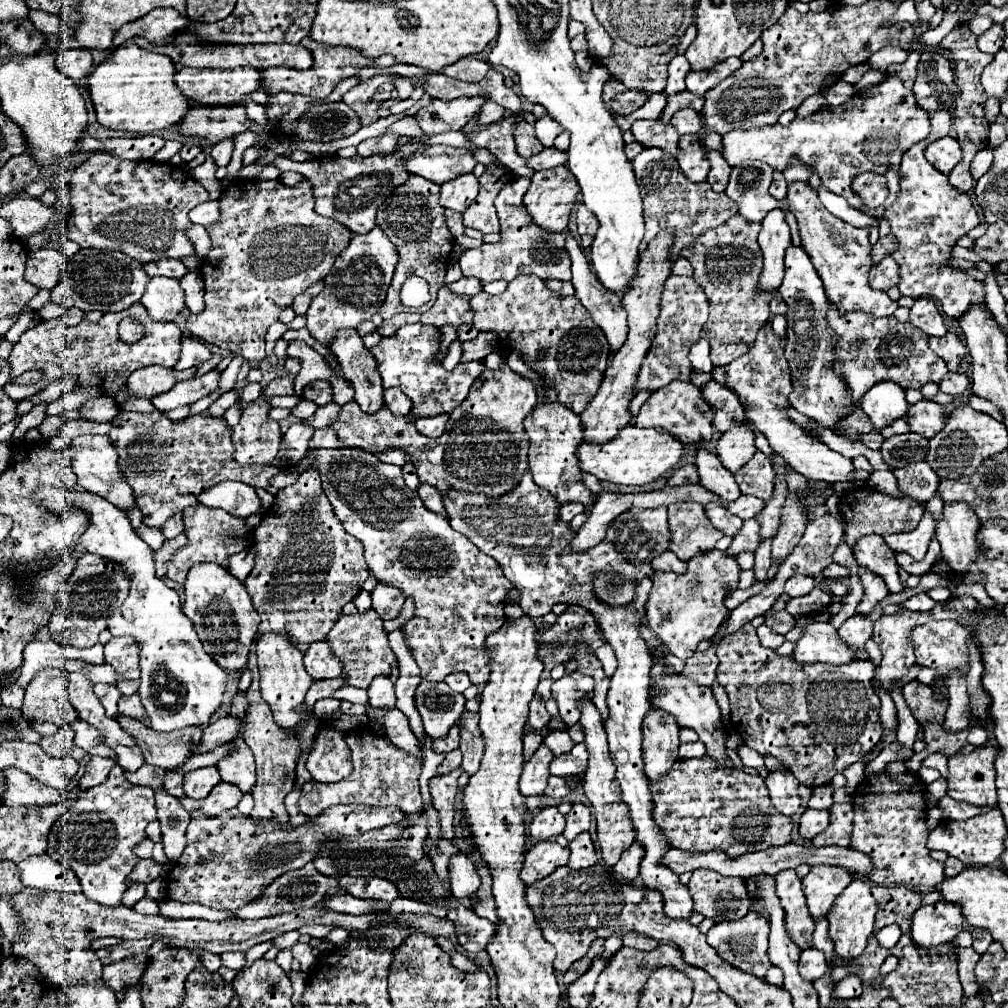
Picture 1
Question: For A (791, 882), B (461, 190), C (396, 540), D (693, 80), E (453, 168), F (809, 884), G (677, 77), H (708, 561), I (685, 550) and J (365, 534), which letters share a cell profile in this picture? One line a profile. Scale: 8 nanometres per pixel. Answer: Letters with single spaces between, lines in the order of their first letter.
A
B
C J
D
E
F
G
H
I

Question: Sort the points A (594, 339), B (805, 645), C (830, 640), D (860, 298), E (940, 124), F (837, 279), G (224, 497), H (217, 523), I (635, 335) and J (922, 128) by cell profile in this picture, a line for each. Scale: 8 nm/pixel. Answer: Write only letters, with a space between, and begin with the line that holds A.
A
B C
D F
E
G
H
I
J

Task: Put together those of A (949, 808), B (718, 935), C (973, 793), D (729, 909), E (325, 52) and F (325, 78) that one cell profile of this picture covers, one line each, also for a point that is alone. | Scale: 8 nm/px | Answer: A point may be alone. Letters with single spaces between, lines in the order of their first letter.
A
B
C
D
E F

